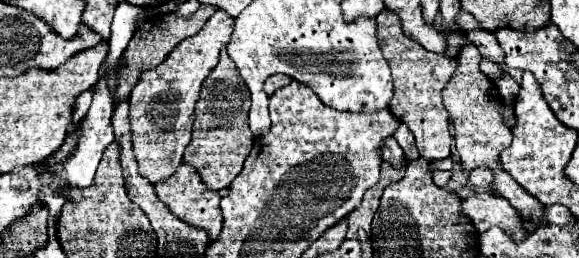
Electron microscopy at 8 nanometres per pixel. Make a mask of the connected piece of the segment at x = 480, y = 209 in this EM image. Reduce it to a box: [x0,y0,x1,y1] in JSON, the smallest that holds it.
[460,192,524,242]

